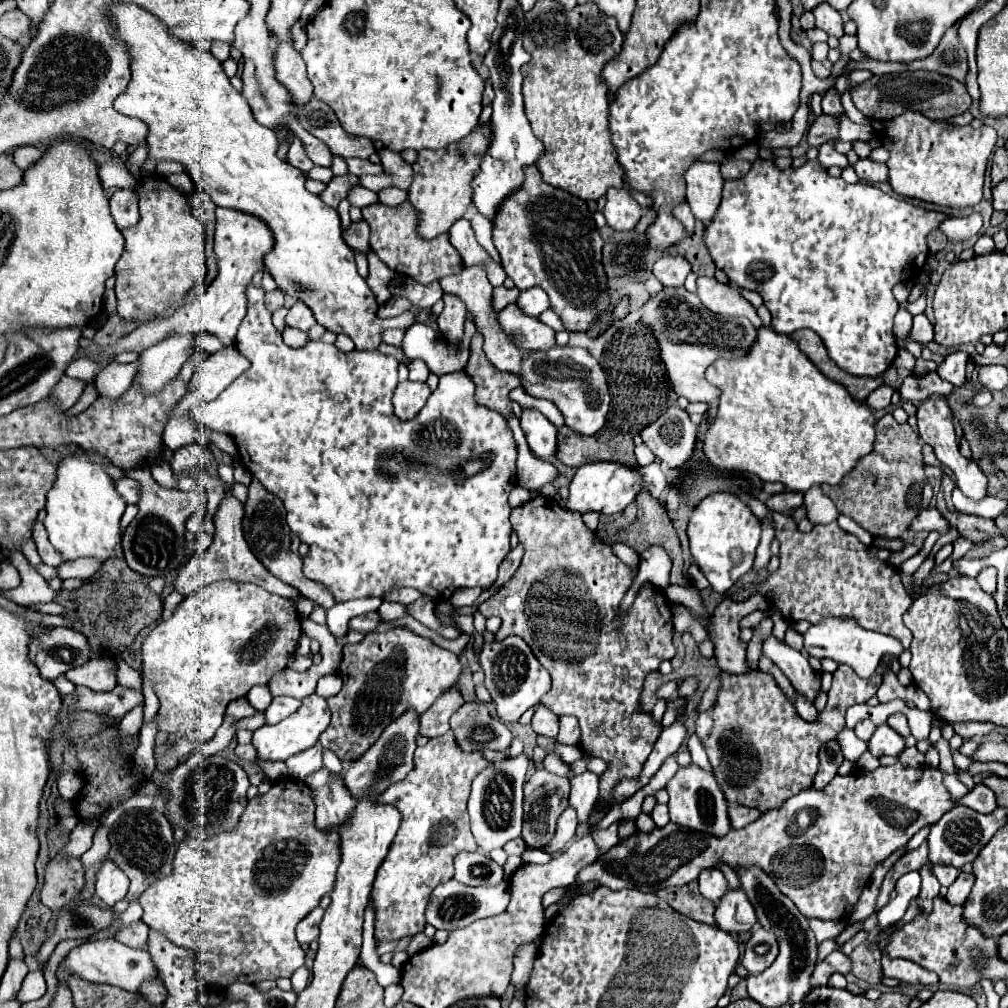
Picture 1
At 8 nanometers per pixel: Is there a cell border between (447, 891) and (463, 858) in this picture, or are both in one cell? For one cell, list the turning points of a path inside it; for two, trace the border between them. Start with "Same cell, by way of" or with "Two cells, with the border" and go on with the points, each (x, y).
Two cells, with the border (454, 877), (456, 880), (458, 880), (458, 882), (463, 882), (464, 884), (472, 886), (495, 886), (500, 885), (500, 882), (504, 881)

